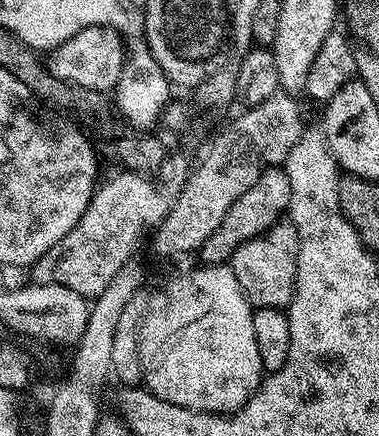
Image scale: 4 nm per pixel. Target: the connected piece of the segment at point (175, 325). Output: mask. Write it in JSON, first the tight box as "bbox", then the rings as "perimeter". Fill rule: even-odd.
{"bbox":[139,264,263,415],"perimeter":[[[201,264],[198,267],[198,270],[193,270],[190,274],[181,274],[178,278],[171,279],[157,295],[154,293],[149,299],[149,307],[144,318],[141,319],[141,331],[139,332],[139,360],[141,361],[143,382],[155,396],[176,406],[185,406],[188,410],[205,410],[208,414],[230,415],[245,405],[246,400],[257,391],[257,387],[263,381],[259,344],[255,344],[254,307],[250,306],[249,301],[245,299],[243,288],[239,288],[239,280],[235,280],[232,265],[207,266]]]}

